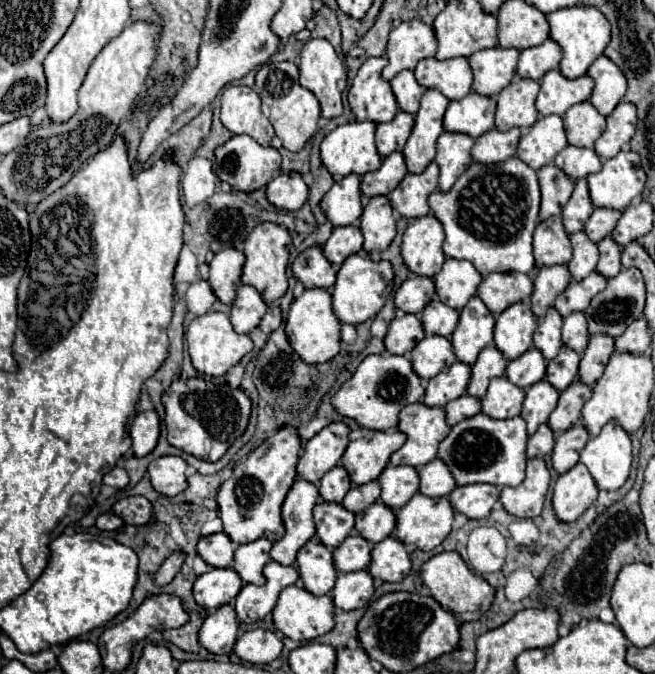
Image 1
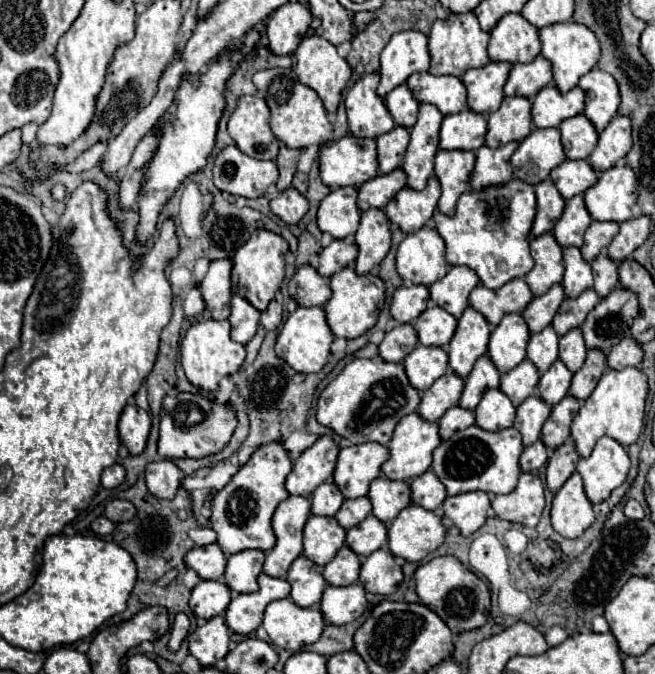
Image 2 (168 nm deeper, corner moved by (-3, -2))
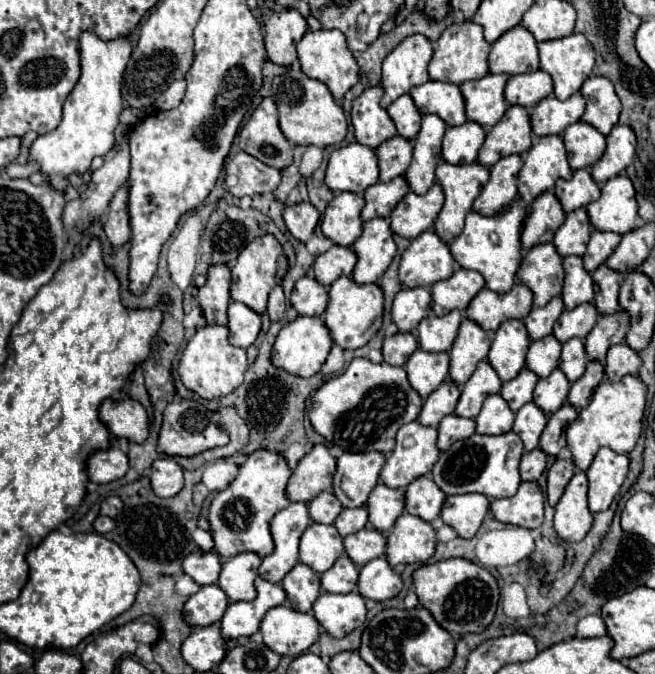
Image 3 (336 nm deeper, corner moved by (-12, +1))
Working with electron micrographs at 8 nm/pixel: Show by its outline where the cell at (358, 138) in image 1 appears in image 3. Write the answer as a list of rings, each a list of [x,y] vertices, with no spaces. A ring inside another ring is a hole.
[[[358,142],[334,150],[328,160],[324,184],[332,192],[362,194],[378,182],[378,164],[372,148]]]

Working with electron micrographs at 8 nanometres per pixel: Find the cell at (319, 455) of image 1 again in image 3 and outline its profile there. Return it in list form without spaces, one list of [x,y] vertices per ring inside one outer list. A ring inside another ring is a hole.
[[[324,444],[312,446],[312,450],[294,468],[286,486],[286,498],[290,502],[308,504],[320,492],[332,488],[334,472],[336,460],[330,456],[328,448]]]

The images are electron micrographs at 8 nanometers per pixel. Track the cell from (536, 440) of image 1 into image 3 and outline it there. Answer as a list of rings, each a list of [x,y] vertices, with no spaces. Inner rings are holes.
[[[536,448],[532,452],[524,452],[522,462],[520,462],[520,478],[526,482],[538,480],[546,468],[546,460],[548,460],[548,456],[540,448]]]

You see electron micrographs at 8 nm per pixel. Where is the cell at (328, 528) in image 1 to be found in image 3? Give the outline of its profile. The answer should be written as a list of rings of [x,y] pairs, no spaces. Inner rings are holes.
[[[310,524],[300,538],[300,562],[310,566],[314,572],[326,572],[336,558],[342,554],[342,536],[330,524]]]

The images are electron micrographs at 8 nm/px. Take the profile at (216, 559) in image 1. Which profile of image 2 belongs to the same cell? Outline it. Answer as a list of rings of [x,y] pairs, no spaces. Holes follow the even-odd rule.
[[[217,543],[195,547],[185,557],[187,567],[195,569],[201,579],[221,579],[223,569],[227,567],[227,555],[219,549]]]

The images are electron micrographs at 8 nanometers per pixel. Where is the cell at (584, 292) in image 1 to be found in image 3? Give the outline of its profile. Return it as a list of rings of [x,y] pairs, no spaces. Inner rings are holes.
[[[580,304],[574,310],[564,310],[554,326],[554,338],[558,342],[566,342],[570,338],[586,338],[592,326],[598,320],[598,310],[594,304]]]

